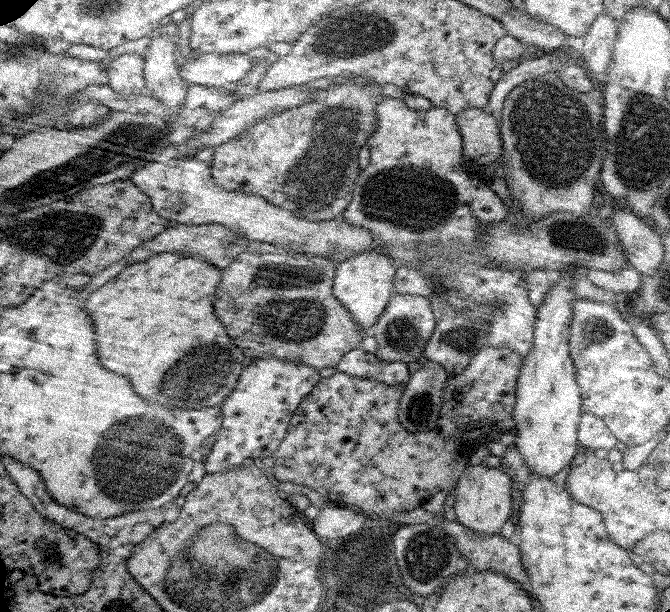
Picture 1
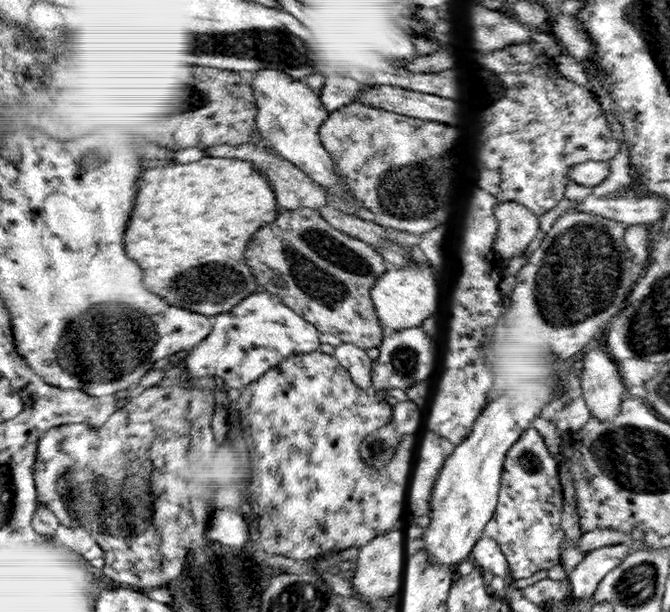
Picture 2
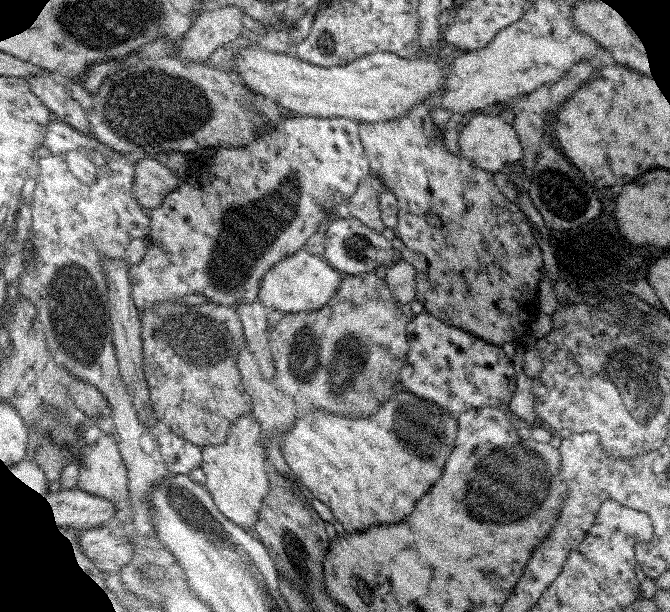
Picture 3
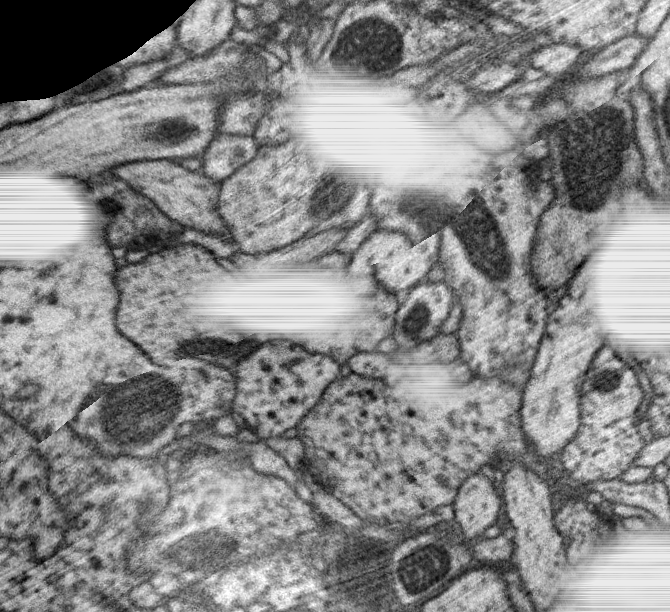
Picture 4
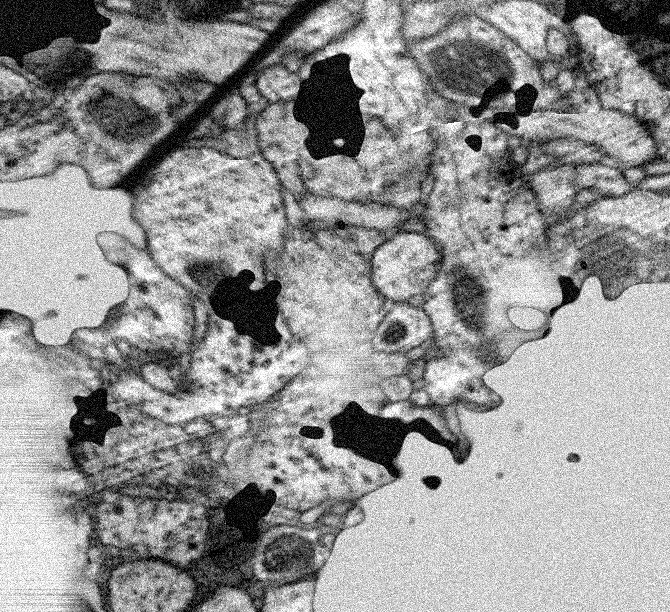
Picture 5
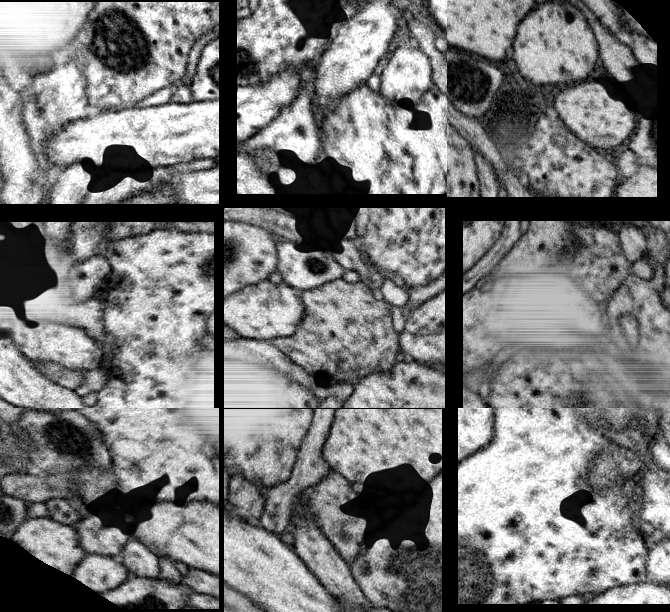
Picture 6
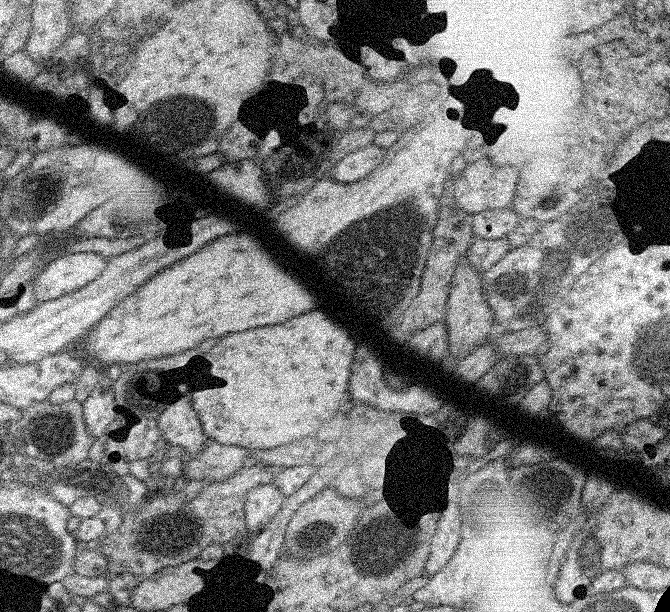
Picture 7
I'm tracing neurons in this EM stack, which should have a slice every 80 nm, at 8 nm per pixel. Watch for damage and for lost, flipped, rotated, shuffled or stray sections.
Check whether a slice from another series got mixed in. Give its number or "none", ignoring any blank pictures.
7

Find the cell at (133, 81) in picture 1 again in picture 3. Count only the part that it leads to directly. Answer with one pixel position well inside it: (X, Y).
(106, 545)

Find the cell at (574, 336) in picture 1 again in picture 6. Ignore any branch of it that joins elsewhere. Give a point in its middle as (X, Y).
(284, 28)

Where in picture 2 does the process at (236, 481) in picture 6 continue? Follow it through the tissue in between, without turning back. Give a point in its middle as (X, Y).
(340, 90)

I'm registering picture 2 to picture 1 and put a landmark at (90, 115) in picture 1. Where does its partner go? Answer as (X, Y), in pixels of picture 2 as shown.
(254, 2)

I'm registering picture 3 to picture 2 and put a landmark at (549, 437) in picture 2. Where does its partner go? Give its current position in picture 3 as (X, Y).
(292, 39)

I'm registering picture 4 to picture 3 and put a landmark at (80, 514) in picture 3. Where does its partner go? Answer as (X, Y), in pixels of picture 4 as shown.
(194, 38)

